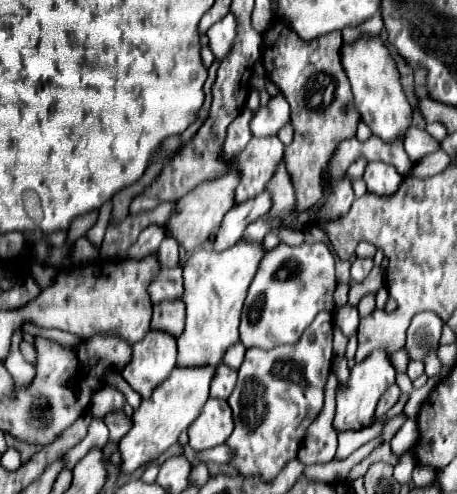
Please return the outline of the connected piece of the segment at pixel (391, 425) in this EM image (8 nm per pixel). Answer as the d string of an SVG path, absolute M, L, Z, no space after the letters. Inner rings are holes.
M399 413L399 415L395 415L395 417L393 417L385 427L383 427L383 433L381 433L381 435L383 435L385 443L391 441L391 437L395 435L395 431L397 431L405 421L407 421L407 415L405 415L405 413Z

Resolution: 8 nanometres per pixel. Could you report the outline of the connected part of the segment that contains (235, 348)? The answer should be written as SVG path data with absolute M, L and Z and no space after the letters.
M237 341L235 345L231 345L223 357L223 363L227 363L229 367L237 369L243 363L243 355L245 355L245 347L241 341Z

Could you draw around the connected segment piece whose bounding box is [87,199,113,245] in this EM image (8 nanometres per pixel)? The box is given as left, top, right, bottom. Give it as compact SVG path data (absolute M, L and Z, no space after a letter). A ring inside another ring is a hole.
M111 199L105 201L103 207L101 207L101 211L99 211L97 223L87 231L89 241L93 241L95 245L101 245L101 241L103 241L103 235L105 235L105 229L107 229L107 225L109 225L109 217L111 217L111 207L113 207Z

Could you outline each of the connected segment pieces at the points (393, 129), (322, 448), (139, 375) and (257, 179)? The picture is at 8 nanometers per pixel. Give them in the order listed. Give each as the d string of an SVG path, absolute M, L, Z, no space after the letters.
M363 35L353 43L345 43L341 47L341 63L345 67L345 73L351 81L353 95L355 95L355 107L361 113L361 119L371 127L373 135L395 141L399 135L405 135L409 123L411 123L411 105L403 93L401 87L401 75L397 71L397 63L389 49L383 43L381 35Z
M331 369L329 381L325 387L325 407L321 411L321 417L317 423L309 427L309 433L299 449L299 461L303 465L315 465L315 463L329 463L335 457L337 451L337 433L331 425L335 415L335 389L339 381L335 377L335 371Z
M149 331L147 337L133 345L131 361L123 367L123 379L143 397L151 397L153 389L173 371L177 359L177 343L169 333Z
M276 135L253 137L244 152L233 157L233 161L239 163L237 167L243 173L243 179L235 191L235 201L239 203L259 195L265 189L265 183L271 179L281 157L283 157L283 143Z

